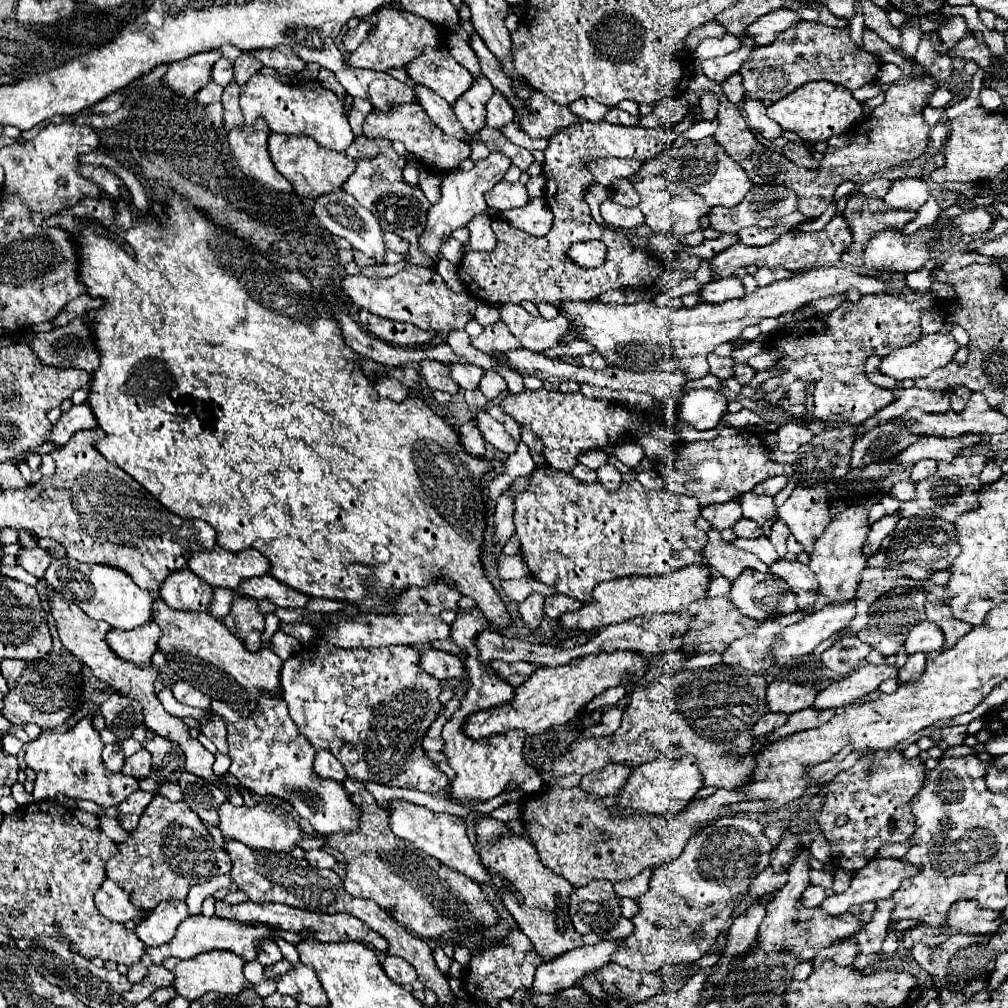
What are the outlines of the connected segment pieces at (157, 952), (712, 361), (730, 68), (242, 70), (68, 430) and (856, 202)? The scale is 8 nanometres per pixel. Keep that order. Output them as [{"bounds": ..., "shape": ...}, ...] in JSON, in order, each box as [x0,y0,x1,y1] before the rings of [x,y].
[{"bounds":[144,916,276,964],"shape":[[[188,916],[178,928],[176,928],[176,936],[164,944],[164,946],[156,946],[156,948],[146,948],[144,950],[144,958],[152,964],[162,964],[162,960],[174,956],[174,958],[194,958],[202,952],[210,952],[210,950],[228,950],[238,954],[244,962],[252,962],[256,960],[256,940],[258,938],[276,938],[276,934],[272,934],[272,930],[268,930],[268,926],[264,926],[264,930],[256,930],[256,926],[236,926],[236,922],[224,922],[224,918],[206,918],[206,916]]]},{"bounds":[708,354,732,380],"shape":[[[708,354],[708,364],[710,364],[710,374],[716,376],[718,380],[732,378],[732,358],[720,358],[716,354]]]},{"bounds":[702,38,752,84],"shape":[[[742,38],[742,48],[724,56],[724,58],[714,58],[714,60],[708,60],[708,62],[702,62],[702,72],[712,78],[716,84],[722,84],[730,74],[738,72],[744,58],[748,58],[752,50],[752,40],[748,38]]]},{"bounds":[234,52,262,86],"shape":[[[242,52],[234,64],[234,80],[238,82],[238,86],[244,86],[244,82],[248,82],[248,78],[260,70],[262,62],[258,62],[250,52]]]},{"bounds":[48,404,96,448],"shape":[[[80,404],[80,406],[72,406],[68,412],[64,412],[60,416],[60,420],[52,426],[52,432],[48,434],[48,442],[56,444],[56,448],[64,446],[70,436],[78,430],[88,430],[88,428],[96,428],[96,418],[90,410],[88,404]]]},{"bounds":[842,192,916,266],"shape":[[[856,192],[848,200],[844,216],[848,218],[848,224],[852,226],[854,242],[848,248],[848,252],[842,256],[842,264],[862,266],[862,262],[864,262],[862,252],[868,246],[870,238],[874,234],[890,230],[890,228],[902,230],[908,222],[912,222],[916,218],[916,212],[892,210],[890,206],[886,206],[884,200],[868,198],[868,196]]]}]

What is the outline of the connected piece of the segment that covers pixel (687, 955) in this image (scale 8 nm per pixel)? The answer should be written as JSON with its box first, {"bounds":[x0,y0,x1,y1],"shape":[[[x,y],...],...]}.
{"bounds":[610,818,772,972],"shape":[[[720,818],[704,828],[676,862],[662,864],[652,872],[648,892],[634,898],[638,904],[638,912],[632,916],[634,932],[610,960],[630,970],[656,972],[662,964],[686,964],[708,954],[734,908],[748,896],[752,878],[770,866],[772,850],[764,826],[750,818]]]}

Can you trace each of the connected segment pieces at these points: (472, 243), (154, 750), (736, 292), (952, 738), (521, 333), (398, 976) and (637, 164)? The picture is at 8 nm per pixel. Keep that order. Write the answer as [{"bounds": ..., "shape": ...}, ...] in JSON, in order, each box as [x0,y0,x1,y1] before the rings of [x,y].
[{"bounds":[462,210,500,254],"shape":[[[486,210],[484,214],[478,214],[478,216],[472,218],[472,222],[468,222],[470,238],[468,238],[468,242],[464,244],[462,254],[468,254],[468,252],[490,252],[490,250],[494,250],[496,238],[494,238],[494,232],[492,232],[490,224],[492,224],[492,220],[494,220],[498,214],[500,214],[500,212]]]},{"bounds":[138,736,184,794],"shape":[[[160,736],[150,738],[146,742],[146,750],[152,754],[152,770],[148,776],[138,780],[140,790],[154,794],[162,784],[178,784],[180,774],[184,772],[184,754]]]},{"bounds":[700,278,744,304],"shape":[[[718,278],[718,280],[712,280],[708,282],[702,290],[700,290],[700,296],[710,302],[710,304],[722,304],[730,298],[742,298],[744,294],[744,286],[738,278]]]},{"bounds":[942,726,968,746],"shape":[[[950,726],[950,728],[944,728],[942,740],[944,740],[948,746],[960,746],[960,744],[964,744],[966,736],[968,736],[966,726]]]},{"bounds":[498,302,568,352],"shape":[[[504,302],[498,306],[502,320],[512,330],[512,334],[520,340],[520,344],[528,350],[542,352],[546,348],[552,348],[558,344],[558,338],[564,336],[568,330],[564,330],[564,318],[544,320],[540,316],[528,314],[522,306]]]},{"bounds":[382,954,418,984],"shape":[[[388,954],[382,966],[384,966],[384,972],[388,974],[388,978],[394,980],[396,984],[412,984],[418,978],[416,970],[412,970],[412,966],[400,956]]]},{"bounds":[590,158,644,186],"shape":[[[606,158],[600,162],[592,162],[590,170],[592,170],[596,182],[600,182],[602,186],[610,186],[616,178],[628,178],[628,176],[636,174],[642,168],[642,164],[644,162],[636,160],[636,158],[626,158],[626,160]]]}]

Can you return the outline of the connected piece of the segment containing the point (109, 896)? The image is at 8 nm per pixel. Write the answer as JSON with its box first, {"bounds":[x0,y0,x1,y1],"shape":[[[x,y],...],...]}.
{"bounds":[94,880,148,922],"shape":[[[104,880],[102,888],[96,892],[94,896],[96,900],[96,906],[98,910],[114,920],[114,922],[128,922],[128,920],[134,920],[134,918],[146,918],[148,916],[148,910],[142,910],[142,908],[136,908],[132,902],[130,902],[130,894],[120,888],[116,882],[112,880]]]}

